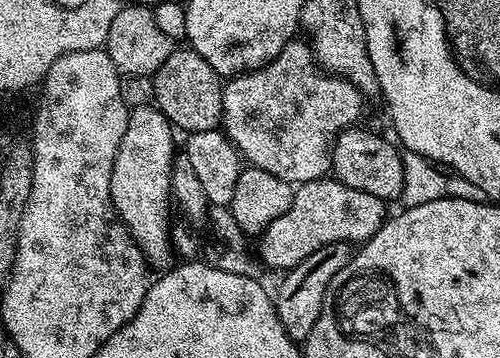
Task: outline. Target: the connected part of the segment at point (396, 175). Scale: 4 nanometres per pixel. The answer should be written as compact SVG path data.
M355 125L338 134L332 152L332 175L348 189L360 189L360 193L372 193L372 197L383 201L397 200L404 189L404 165L402 151L393 142L389 143L374 131L365 131Z

